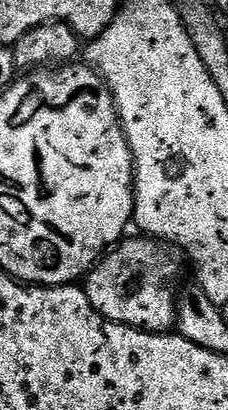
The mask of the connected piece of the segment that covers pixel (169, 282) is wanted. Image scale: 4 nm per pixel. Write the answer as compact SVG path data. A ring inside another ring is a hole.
M154 237L138 238L128 238L108 250L87 272L85 290L93 309L109 321L126 327L139 327L142 331L167 333L177 323L175 282L179 279L181 255L170 243Z

